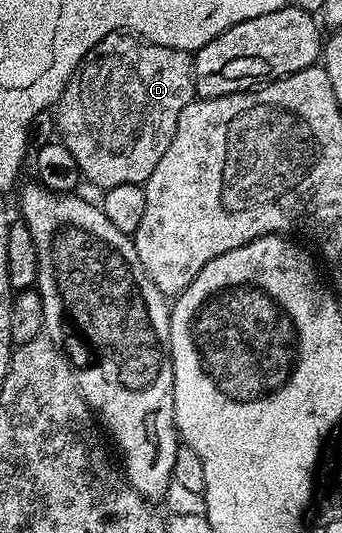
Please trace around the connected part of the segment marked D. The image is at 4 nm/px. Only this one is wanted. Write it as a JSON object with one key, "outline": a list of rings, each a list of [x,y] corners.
{"outline":[[[111,32],[106,38],[102,38],[102,42],[98,42],[84,55],[83,62],[77,66],[71,78],[68,79],[68,85],[65,86],[64,93],[60,95],[60,99],[55,105],[54,115],[58,140],[74,156],[74,161],[77,162],[79,168],[79,175],[85,181],[88,179],[90,183],[97,184],[100,190],[127,184],[144,185],[148,181],[150,174],[154,174],[154,166],[158,166],[158,162],[162,162],[162,154],[166,154],[166,146],[170,146],[170,142],[174,138],[174,130],[178,126],[178,114],[182,114],[182,110],[186,110],[188,103],[196,96],[196,87],[192,77],[192,61],[193,57],[182,50],[149,44],[131,34],[122,32]]]}

